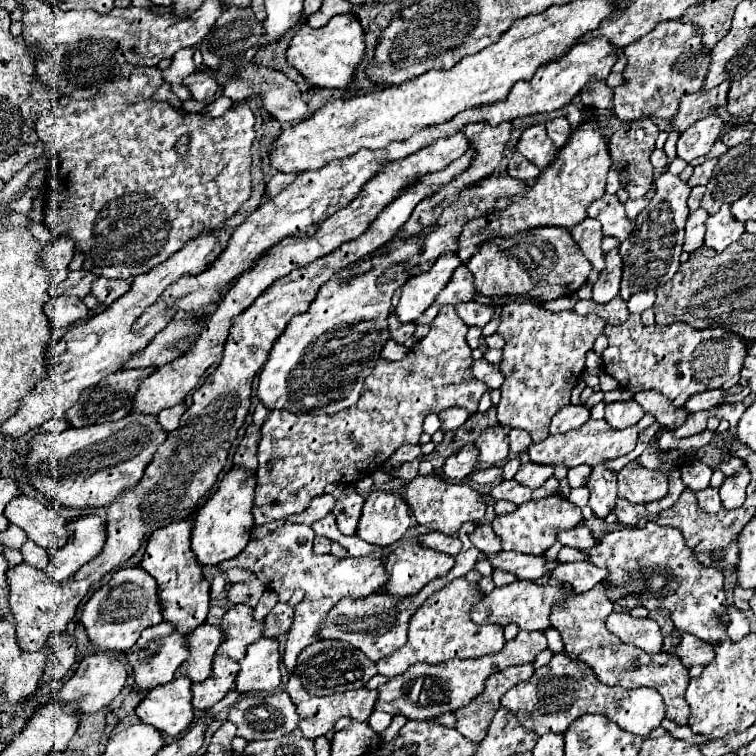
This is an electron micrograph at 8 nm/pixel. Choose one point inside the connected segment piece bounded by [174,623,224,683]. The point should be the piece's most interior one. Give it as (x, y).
(202, 642)

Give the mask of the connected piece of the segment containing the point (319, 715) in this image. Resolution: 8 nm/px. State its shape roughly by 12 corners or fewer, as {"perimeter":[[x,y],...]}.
{"perimeter":[[290,675],[286,693],[308,739],[326,735],[340,717],[368,721],[376,691],[330,697],[304,691]]}

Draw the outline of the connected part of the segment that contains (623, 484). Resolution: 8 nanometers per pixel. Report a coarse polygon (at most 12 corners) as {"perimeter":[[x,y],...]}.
{"perimeter":[[638,463],[618,473],[618,495],[652,503],[666,495],[668,479]]}

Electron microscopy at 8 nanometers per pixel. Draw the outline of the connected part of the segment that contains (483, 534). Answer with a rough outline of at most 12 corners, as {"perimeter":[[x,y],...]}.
{"perimeter":[[486,523],[470,535],[480,553],[498,553],[502,549],[498,535]]}

